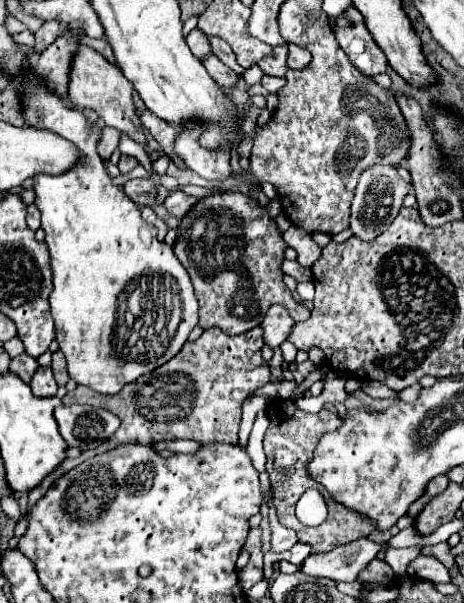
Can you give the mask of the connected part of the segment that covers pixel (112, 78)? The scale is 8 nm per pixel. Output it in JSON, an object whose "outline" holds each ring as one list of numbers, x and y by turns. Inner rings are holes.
{"outline":[[83,46,77,52,77,58,73,58,73,74,69,82,69,100,75,108,89,108,97,112,105,120,107,126,117,128,121,132,127,132,137,144,147,146,147,138,141,128,139,114,133,104,133,86,131,82,121,74,121,68,115,64,109,64,99,52,91,50,89,46]]}

